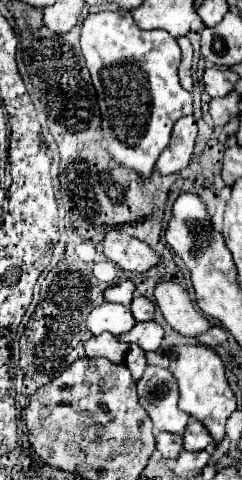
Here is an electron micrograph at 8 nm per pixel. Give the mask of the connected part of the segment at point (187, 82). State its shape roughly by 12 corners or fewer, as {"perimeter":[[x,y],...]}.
{"perimeter":[[186,36],[178,38],[182,48],[180,84],[192,90],[192,44]]}

